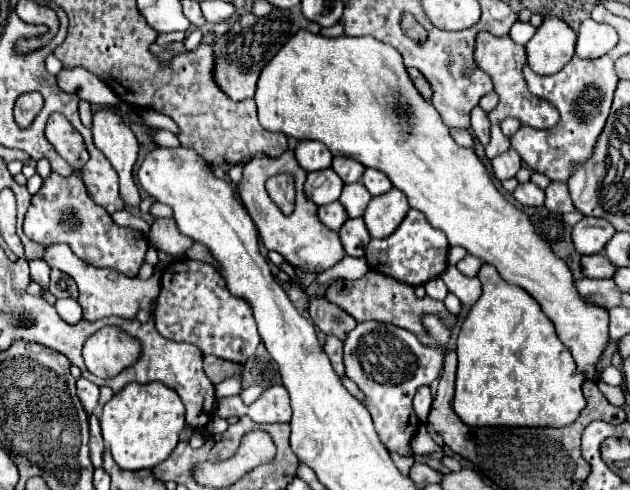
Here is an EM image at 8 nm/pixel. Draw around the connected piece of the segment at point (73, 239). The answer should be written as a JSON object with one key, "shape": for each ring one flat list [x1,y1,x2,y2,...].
{"shape":[[51,172,51,176,43,182,41,190,31,200,31,206,25,214,23,230,33,242,45,248,65,242,83,262,99,268,113,268,125,276,137,276,139,266,145,263,145,255,149,249,145,234,135,228,117,226,107,214,107,210,103,210,91,200,79,174,63,178]]}

